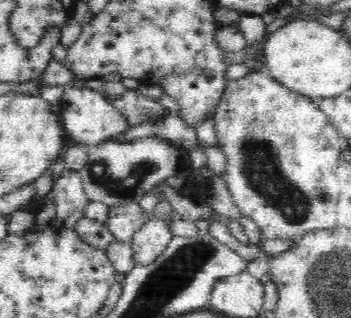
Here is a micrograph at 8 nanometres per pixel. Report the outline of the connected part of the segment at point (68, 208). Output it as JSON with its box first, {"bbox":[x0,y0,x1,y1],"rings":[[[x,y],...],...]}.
{"bbox":[23,169,90,228],"rings":[[[63,169],[61,177],[55,181],[51,193],[43,201],[32,200],[23,210],[29,209],[37,214],[41,211],[41,207],[49,201],[55,203],[58,223],[73,228],[77,221],[85,218],[85,207],[87,207],[90,199],[84,192],[79,170]]]}

